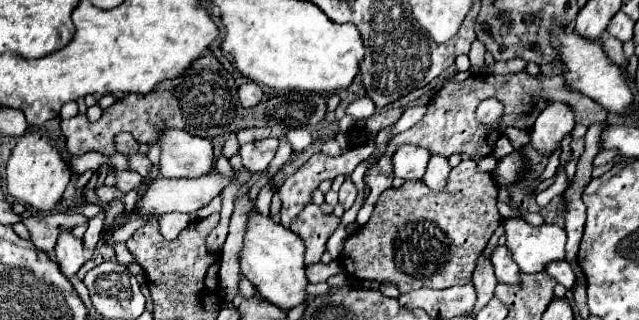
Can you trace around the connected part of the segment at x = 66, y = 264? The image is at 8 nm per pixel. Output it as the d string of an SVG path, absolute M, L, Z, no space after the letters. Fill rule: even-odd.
M63 231L55 247L55 261L67 279L75 277L85 263L85 249L81 239L75 239L71 231Z

